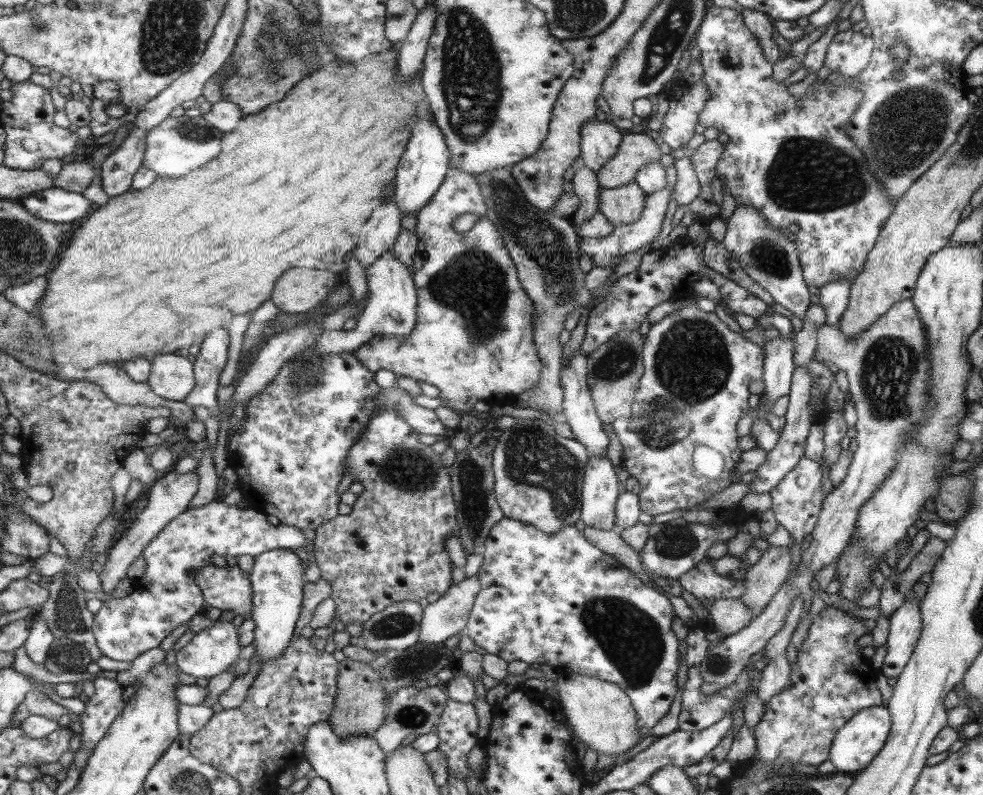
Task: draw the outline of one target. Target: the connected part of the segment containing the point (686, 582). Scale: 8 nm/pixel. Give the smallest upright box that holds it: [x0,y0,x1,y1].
[677,558,744,611]

